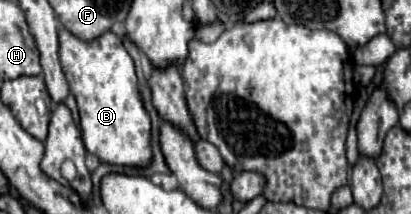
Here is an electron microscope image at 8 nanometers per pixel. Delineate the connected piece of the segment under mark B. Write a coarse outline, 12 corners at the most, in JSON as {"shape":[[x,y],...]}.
{"shape":[[61,26],[59,58],[87,152],[151,166],[133,60]]}

